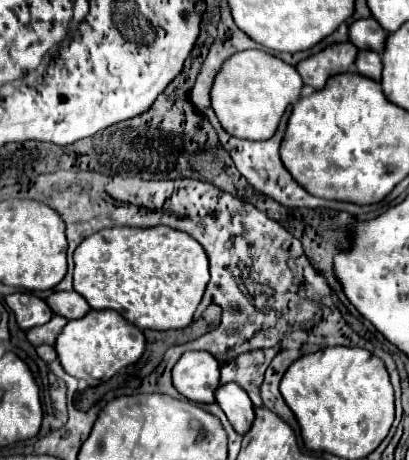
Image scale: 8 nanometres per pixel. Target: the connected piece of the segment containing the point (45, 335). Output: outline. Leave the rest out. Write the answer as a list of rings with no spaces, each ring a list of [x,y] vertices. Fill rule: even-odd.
[[[53,316],[47,324],[39,326],[39,328],[31,328],[27,330],[27,338],[33,346],[39,346],[39,344],[55,344],[55,338],[57,334],[63,330],[63,326],[67,324],[67,318],[63,316]]]

